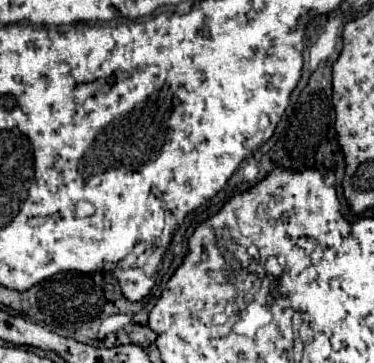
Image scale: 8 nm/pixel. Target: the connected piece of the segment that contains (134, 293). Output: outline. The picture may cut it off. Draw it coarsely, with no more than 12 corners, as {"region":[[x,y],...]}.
{"region":[[143,268],[116,269],[123,295],[139,302],[153,288]]}

